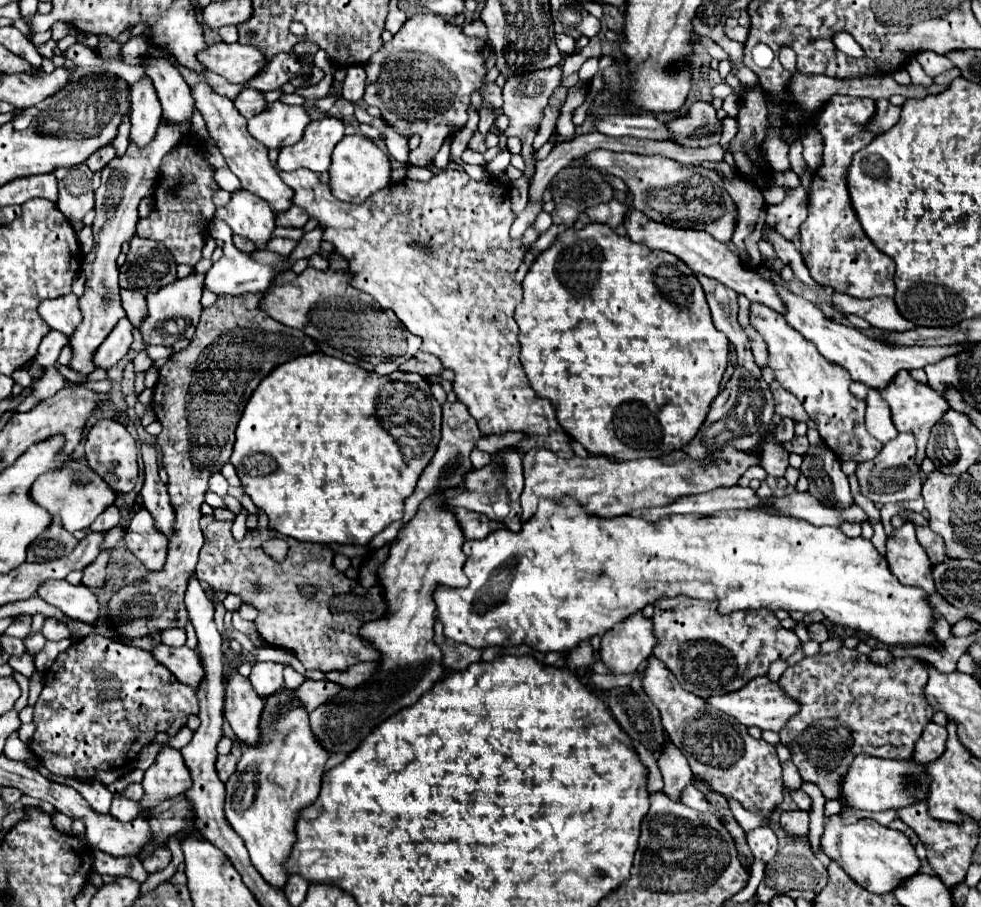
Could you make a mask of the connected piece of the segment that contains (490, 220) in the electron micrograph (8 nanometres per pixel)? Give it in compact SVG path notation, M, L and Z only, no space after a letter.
M297 169L293 173L281 173L279 171L279 177L295 191L295 197L293 197L293 205L299 205L303 209L307 209L307 213L315 219L319 219L319 225L325 227L325 233L323 233L323 239L325 241L331 241L335 245L335 251L341 253L343 257L347 257L349 261L349 269L355 273L353 277L353 285L371 295L383 309L391 309L399 319L401 323L417 337L423 339L423 345L421 349L425 353L431 353L435 357L439 357L443 369L451 369L455 373L453 377L453 391L457 395L457 401L461 401L469 413L475 417L483 437L489 437L489 435L503 435L507 431L519 431L525 435L523 441L519 441L515 445L515 451L523 457L529 449L549 449L553 451L555 455L563 457L563 459L569 459L569 457L575 457L573 449L571 449L571 437L565 435L565 431L559 427L557 419L555 419L555 409L551 405L549 399L541 399L537 397L537 393L531 389L529 381L527 381L527 375L523 371L523 365L521 365L521 359L519 359L519 329L517 329L517 323L513 319L513 311L517 307L517 303L521 303L523 299L523 289L521 285L515 281L515 273L519 269L519 265L523 263L523 257L525 253L531 249L531 245L523 245L521 241L509 241L509 229L511 229L511 223L515 221L515 213L511 209L511 185L491 177L491 181L475 181L471 179L465 171L453 171L453 169L443 169L439 171L429 183L421 183L421 181L411 181L411 179L405 179L401 183L391 183L389 187L385 187L385 191L369 197L365 203L361 205L355 205L355 203L347 203L347 201L341 201L337 199L331 189L329 189L329 183L323 183L313 171L309 169Z

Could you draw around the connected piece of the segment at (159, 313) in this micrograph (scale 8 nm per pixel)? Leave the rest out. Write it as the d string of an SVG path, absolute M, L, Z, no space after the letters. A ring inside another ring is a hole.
M191 273L185 279L177 279L157 293L147 295L149 305L149 317L141 325L141 335L147 345L165 345L171 347L179 339L189 339L199 323L203 305L201 305L201 293L203 293L203 273ZM173 321L173 323L171 323Z

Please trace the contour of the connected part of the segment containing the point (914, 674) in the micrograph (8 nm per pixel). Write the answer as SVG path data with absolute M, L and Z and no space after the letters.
M841 647L835 653L817 653L813 657L803 657L799 663L789 667L779 683L783 691L795 699L799 699L799 713L789 719L789 723L781 729L781 743L791 751L791 761L799 769L799 775L805 783L813 783L821 789L823 797L835 799L847 809L847 801L841 795L841 783L851 767L855 755L859 753L875 753L885 759L907 759L913 757L913 745L919 739L921 731L933 717L933 707L925 699L925 683L929 679L927 667L923 659L917 657L901 657L893 659L887 665L869 663L869 657L859 653L857 649Z

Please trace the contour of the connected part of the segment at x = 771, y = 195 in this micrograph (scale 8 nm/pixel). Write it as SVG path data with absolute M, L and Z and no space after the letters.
M769 187L763 192L765 201L768 204L778 204L785 198L785 191L781 187Z

